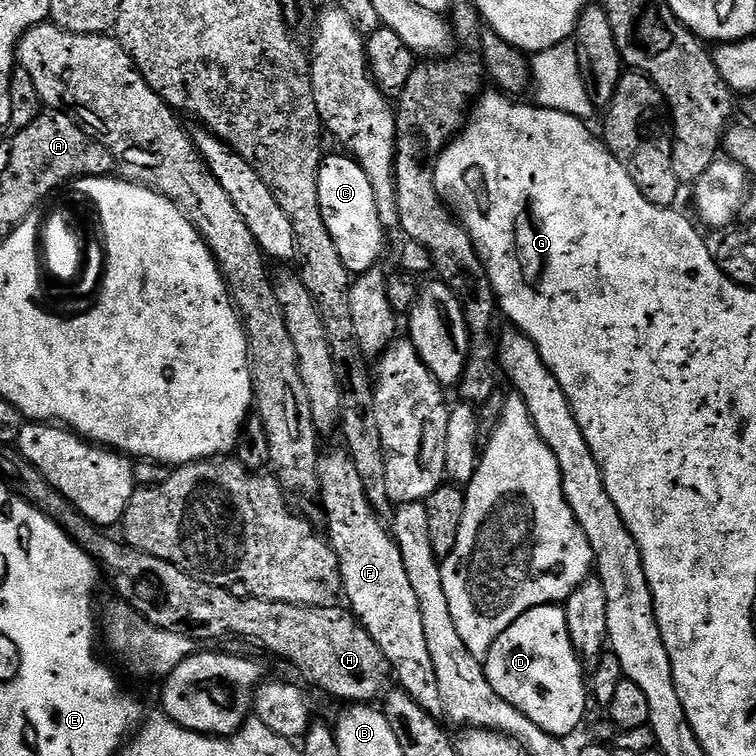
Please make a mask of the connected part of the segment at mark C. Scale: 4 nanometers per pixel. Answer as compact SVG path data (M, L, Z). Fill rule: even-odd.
M347 154L323 157L318 174L318 206L326 222L326 230L330 230L330 238L334 238L334 246L338 246L338 254L349 273L369 272L381 263L386 226L378 218L370 178L366 178L357 160Z

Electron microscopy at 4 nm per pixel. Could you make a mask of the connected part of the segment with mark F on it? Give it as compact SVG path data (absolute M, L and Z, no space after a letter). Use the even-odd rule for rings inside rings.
M325 451L316 472L320 475L318 496L324 499L324 516L328 519L326 539L336 551L342 592L352 603L348 603L350 611L380 647L395 679L400 679L399 687L408 692L422 710L435 713L440 695L434 662L430 662L430 650L426 650L426 630L422 627L418 594L414 594L414 586L410 586L400 548L385 521L376 517L366 498L362 478L358 478L358 470L354 470L347 451Z

